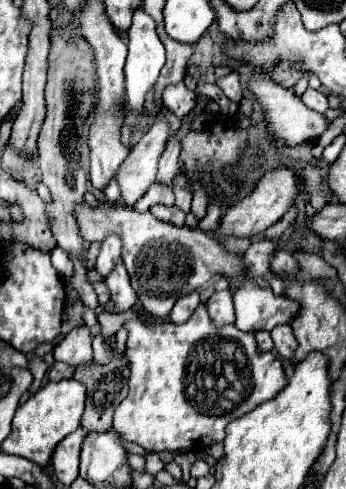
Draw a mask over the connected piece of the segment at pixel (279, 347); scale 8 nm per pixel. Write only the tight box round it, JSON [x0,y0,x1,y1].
[271,325,297,359]

